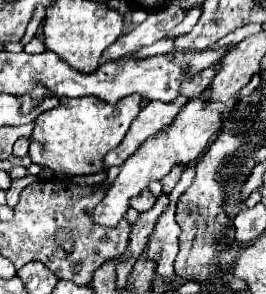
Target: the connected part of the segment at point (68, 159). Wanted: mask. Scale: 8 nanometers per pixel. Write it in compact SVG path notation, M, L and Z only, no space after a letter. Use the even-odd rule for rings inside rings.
M138 94L120 98L114 106L94 96L62 98L62 106L42 112L36 118L28 154L34 164L48 166L54 172L66 172L72 176L104 172L104 156L120 146L122 138L126 136L132 120L138 116L140 110L142 98Z

